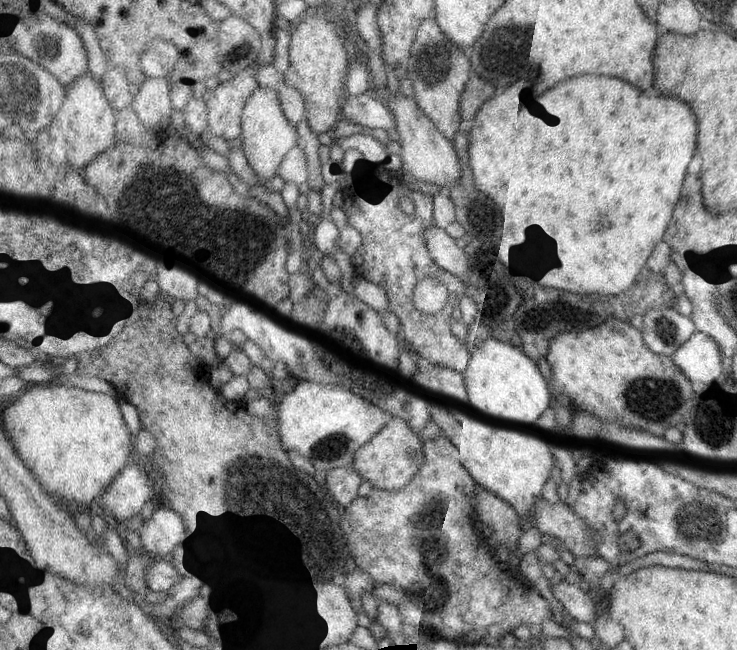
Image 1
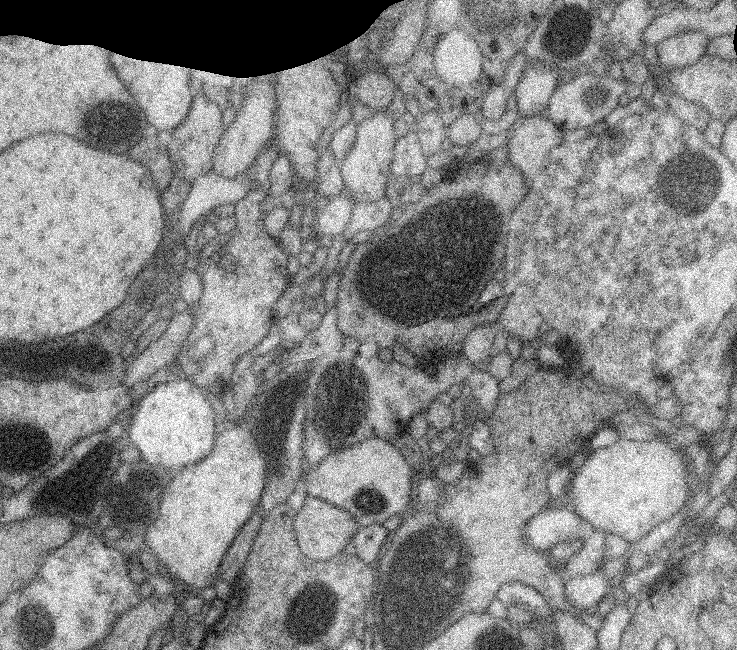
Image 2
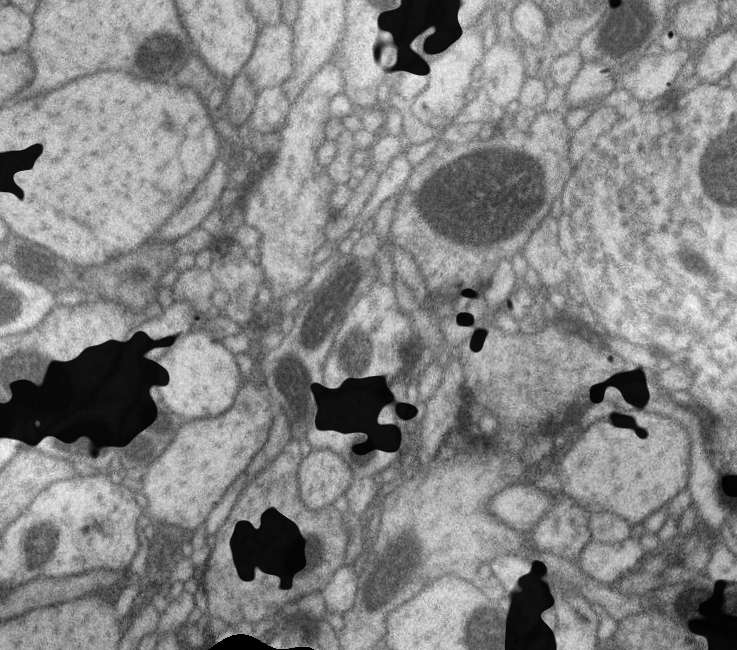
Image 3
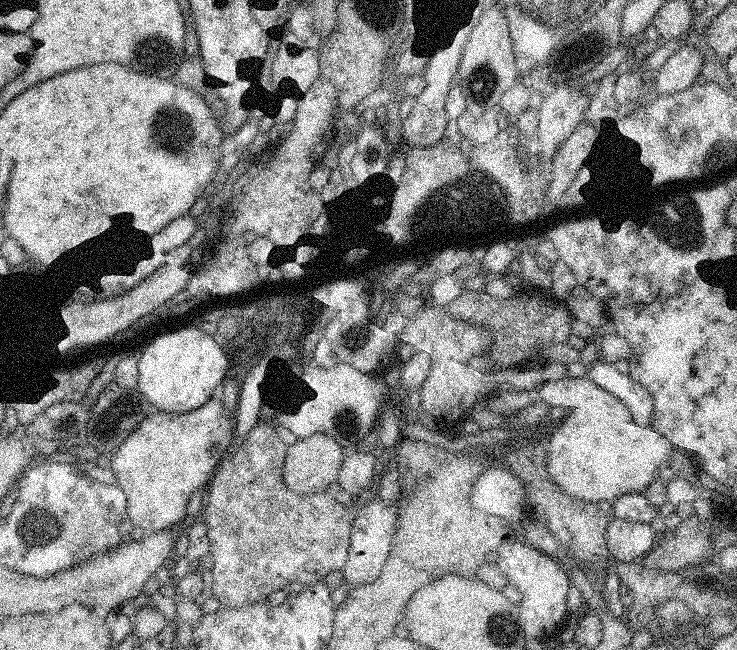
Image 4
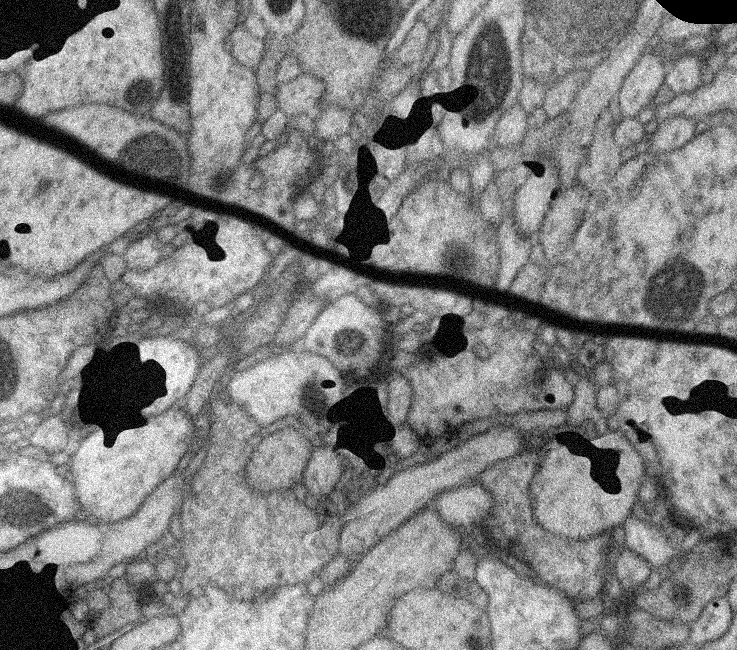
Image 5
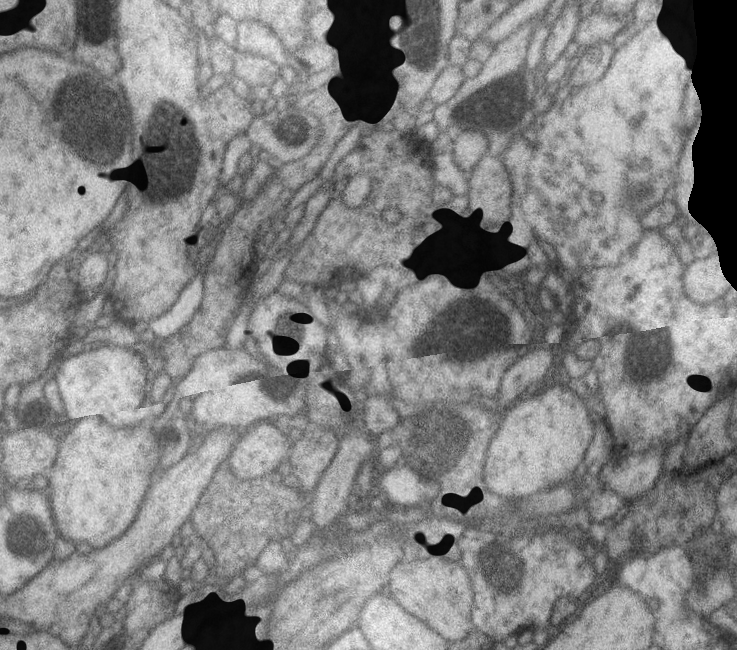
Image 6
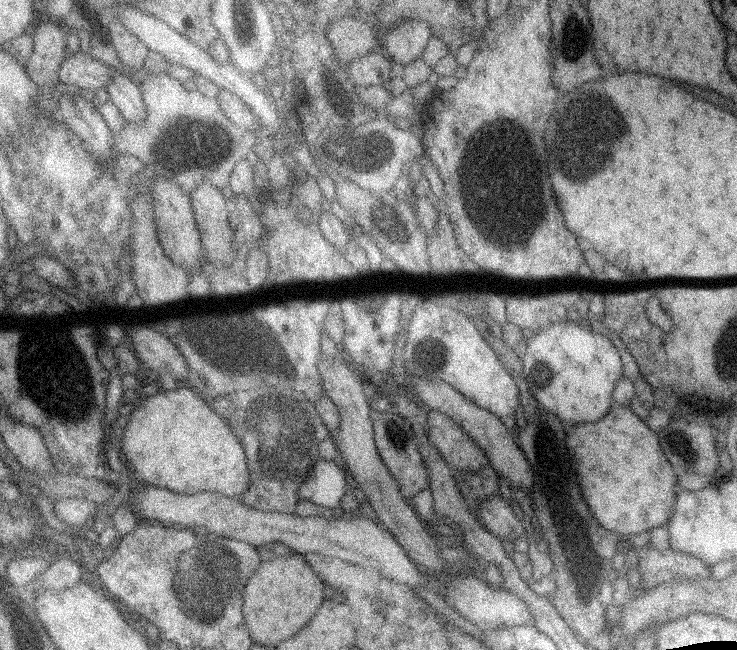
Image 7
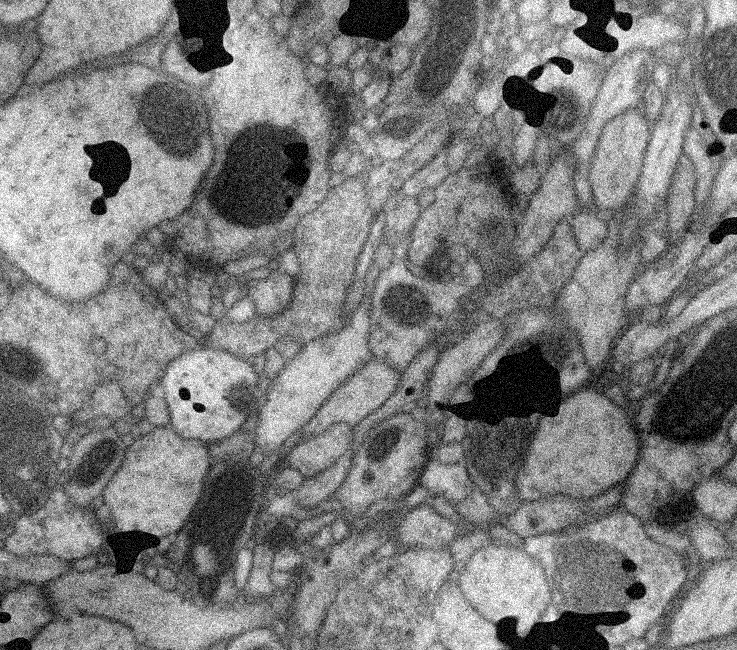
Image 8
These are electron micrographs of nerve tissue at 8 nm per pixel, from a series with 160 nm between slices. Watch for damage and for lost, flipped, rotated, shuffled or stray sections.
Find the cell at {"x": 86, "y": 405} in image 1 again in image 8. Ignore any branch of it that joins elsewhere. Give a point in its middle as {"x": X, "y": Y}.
{"x": 586, "y": 443}

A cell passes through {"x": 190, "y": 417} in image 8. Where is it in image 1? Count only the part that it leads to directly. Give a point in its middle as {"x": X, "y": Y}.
{"x": 506, "y": 388}

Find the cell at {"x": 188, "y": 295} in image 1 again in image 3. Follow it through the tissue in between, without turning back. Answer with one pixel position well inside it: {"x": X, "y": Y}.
{"x": 543, "y": 251}

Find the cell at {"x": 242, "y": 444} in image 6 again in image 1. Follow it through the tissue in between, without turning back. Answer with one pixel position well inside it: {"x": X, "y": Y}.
{"x": 390, "y": 458}

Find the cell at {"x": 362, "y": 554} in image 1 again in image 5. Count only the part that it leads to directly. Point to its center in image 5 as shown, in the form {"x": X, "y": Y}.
{"x": 232, "y": 542}

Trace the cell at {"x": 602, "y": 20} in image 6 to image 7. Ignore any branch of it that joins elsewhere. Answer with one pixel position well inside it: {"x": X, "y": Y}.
{"x": 78, "y": 69}

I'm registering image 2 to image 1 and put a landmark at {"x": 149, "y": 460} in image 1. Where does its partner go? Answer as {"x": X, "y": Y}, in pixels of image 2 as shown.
{"x": 568, "y": 509}

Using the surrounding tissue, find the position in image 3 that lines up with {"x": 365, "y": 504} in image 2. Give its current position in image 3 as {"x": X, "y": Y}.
{"x": 368, "y": 463}

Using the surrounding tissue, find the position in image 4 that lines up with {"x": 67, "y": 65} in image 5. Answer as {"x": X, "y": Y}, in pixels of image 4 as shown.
{"x": 67, "y": 24}

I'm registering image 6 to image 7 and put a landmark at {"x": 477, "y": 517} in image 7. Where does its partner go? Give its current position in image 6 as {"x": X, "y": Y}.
{"x": 233, "y": 520}

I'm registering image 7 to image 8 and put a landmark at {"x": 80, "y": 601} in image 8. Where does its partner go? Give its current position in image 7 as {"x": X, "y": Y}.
{"x": 712, "y": 603}

